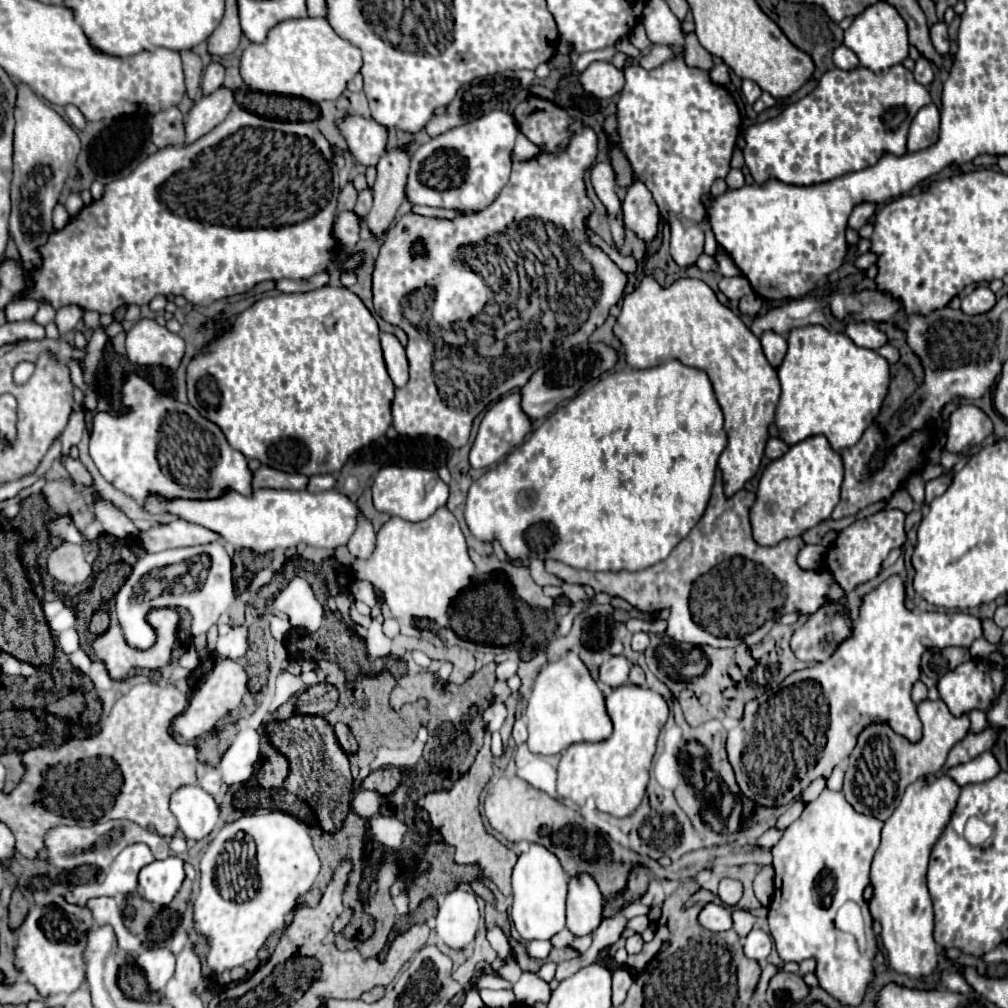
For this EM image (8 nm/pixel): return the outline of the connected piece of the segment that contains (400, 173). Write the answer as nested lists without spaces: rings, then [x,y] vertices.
[[[387,148],[377,162],[377,178],[373,184],[373,208],[367,214],[367,226],[381,234],[397,214],[405,198],[405,182],[409,172],[409,148]]]

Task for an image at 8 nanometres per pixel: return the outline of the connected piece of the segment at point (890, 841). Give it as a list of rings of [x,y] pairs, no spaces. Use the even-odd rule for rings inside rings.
[[[949,774],[923,776],[911,784],[885,822],[881,846],[871,864],[873,898],[869,900],[869,910],[873,920],[881,924],[881,944],[887,950],[891,968],[909,978],[925,978],[937,970],[939,954],[933,940],[933,906],[925,872],[931,850],[949,824],[959,794],[961,786]]]

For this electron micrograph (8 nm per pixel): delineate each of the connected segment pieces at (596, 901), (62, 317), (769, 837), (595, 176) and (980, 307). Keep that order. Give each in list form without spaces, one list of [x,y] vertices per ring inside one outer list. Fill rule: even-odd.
[[[579,872],[569,878],[566,899],[566,927],[583,936],[593,932],[603,918],[603,894],[591,874]]]
[[[65,306],[65,308],[57,310],[53,322],[57,324],[57,330],[61,334],[65,334],[65,332],[69,332],[69,330],[73,330],[77,326],[77,322],[81,320],[81,316],[83,316],[81,308],[77,308],[77,306]]]
[[[771,828],[771,830],[767,830],[767,832],[757,840],[757,844],[763,846],[763,848],[773,848],[773,846],[781,840],[781,836],[783,836],[783,830]]]
[[[597,162],[595,166],[591,166],[591,184],[593,190],[597,194],[597,198],[605,204],[605,208],[611,212],[611,216],[615,218],[617,212],[621,210],[621,200],[617,198],[615,190],[615,172],[611,168],[611,164],[607,162]]]
[[[975,288],[969,296],[965,296],[961,300],[961,312],[963,314],[983,314],[987,310],[991,310],[995,304],[995,294],[989,288]]]

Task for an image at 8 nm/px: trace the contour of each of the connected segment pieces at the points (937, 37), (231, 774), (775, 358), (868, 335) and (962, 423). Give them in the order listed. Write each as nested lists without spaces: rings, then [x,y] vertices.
[[[935,22],[931,26],[931,42],[939,54],[949,52],[949,38],[947,38],[947,24],[945,22]]]
[[[241,730],[219,762],[223,782],[227,786],[247,782],[255,770],[257,760],[259,760],[259,732]]]
[[[767,330],[767,332],[763,332],[763,334],[759,336],[759,340],[761,340],[761,346],[763,346],[765,358],[769,360],[769,364],[771,364],[773,368],[777,368],[777,366],[781,364],[783,356],[785,356],[785,352],[787,352],[787,342],[785,342],[785,338],[779,336],[779,334],[775,334],[775,332],[771,332],[771,330]]]
[[[849,322],[847,328],[845,328],[845,334],[857,346],[871,348],[871,350],[877,350],[877,348],[881,348],[887,342],[885,334],[875,324],[871,324],[871,322]]]
[[[959,406],[949,416],[947,450],[957,454],[973,452],[993,432],[989,416],[977,406]]]

